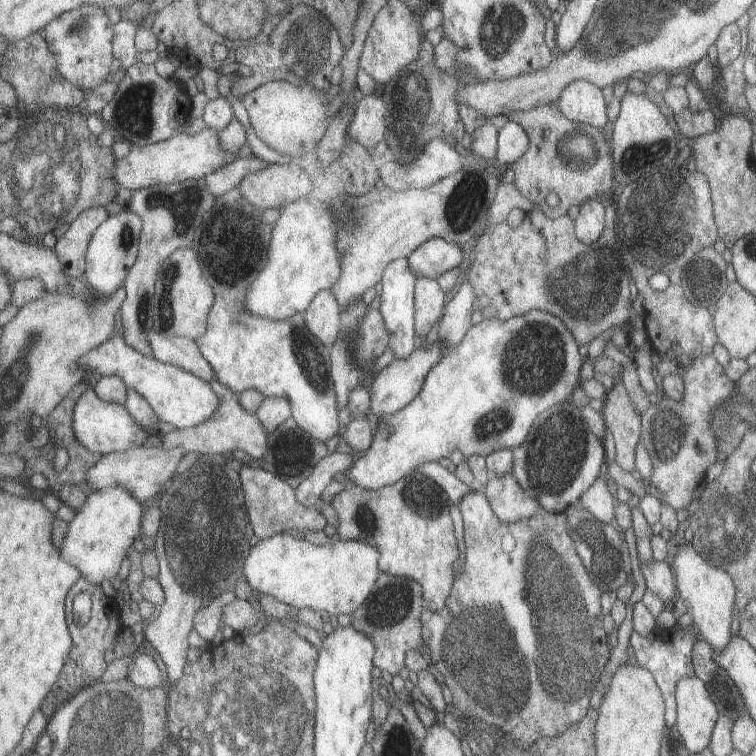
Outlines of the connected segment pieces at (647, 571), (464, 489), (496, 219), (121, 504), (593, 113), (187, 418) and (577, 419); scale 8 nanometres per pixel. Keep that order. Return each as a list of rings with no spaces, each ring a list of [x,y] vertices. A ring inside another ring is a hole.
[[[653,558],[649,562],[639,562],[639,566],[647,592],[653,592],[663,602],[671,604],[677,598],[677,580],[673,580],[673,572],[669,570],[667,562],[659,562]]]
[[[425,462],[425,464],[419,464],[413,472],[423,474],[423,476],[435,480],[435,482],[445,490],[445,494],[451,498],[453,504],[459,504],[461,498],[463,498],[467,492],[473,490],[469,484],[461,482],[459,478],[455,478],[455,474],[451,474],[447,468],[443,468],[443,466],[437,464],[437,462]]]
[[[501,180],[499,184],[499,190],[497,190],[497,196],[495,196],[495,202],[489,210],[489,224],[495,226],[495,224],[503,224],[507,214],[513,210],[513,208],[521,208],[523,212],[529,212],[533,210],[533,202],[529,202],[517,188],[515,188],[515,182],[505,182]]]
[[[105,488],[89,494],[89,500],[81,512],[77,512],[71,522],[71,532],[67,536],[67,544],[63,548],[63,558],[81,568],[81,572],[93,584],[101,584],[103,580],[113,580],[123,560],[129,556],[133,546],[139,546],[139,536],[143,536],[143,520],[147,514],[147,504],[141,502],[135,492],[129,488]]]
[[[587,80],[571,82],[557,100],[559,110],[573,122],[591,124],[595,130],[603,130],[607,124],[605,116],[605,98],[599,86]]]
[[[119,332],[115,338],[105,342],[103,346],[95,348],[81,360],[83,368],[97,370],[101,376],[123,376],[127,380],[129,388],[135,392],[141,392],[157,410],[161,422],[173,424],[177,430],[187,430],[187,428],[197,428],[211,418],[215,418],[223,406],[223,398],[219,396],[217,388],[213,388],[205,378],[187,372],[181,366],[175,364],[165,364],[157,360],[155,356],[149,358],[137,348],[133,348],[125,336]]]
[[[571,400],[553,404],[535,418],[525,442],[513,450],[515,480],[541,508],[547,512],[563,512],[571,506],[579,506],[583,492],[599,478],[601,466],[605,464],[603,450],[603,440],[591,432],[581,408]]]

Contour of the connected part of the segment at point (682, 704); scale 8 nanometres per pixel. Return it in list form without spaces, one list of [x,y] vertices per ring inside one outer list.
[[[699,676],[681,678],[677,682],[677,724],[683,744],[699,754],[711,744],[713,728],[721,718],[717,704],[711,700],[705,682]]]

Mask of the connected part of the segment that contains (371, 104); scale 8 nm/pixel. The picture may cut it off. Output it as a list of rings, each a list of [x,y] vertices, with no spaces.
[[[357,96],[357,112],[351,124],[351,140],[369,152],[387,138],[387,104],[381,96]]]

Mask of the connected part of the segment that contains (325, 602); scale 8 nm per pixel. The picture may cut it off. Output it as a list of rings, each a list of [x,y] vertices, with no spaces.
[[[277,534],[273,538],[259,540],[259,546],[253,550],[253,554],[247,560],[245,576],[247,576],[249,584],[255,586],[257,592],[269,594],[269,596],[277,598],[279,602],[295,606],[297,610],[315,608],[317,612],[325,610],[331,616],[335,616],[335,614],[353,616],[355,608],[365,604],[365,600],[371,596],[373,588],[377,586],[377,578],[381,576],[379,560],[381,560],[379,548],[375,548],[367,542],[339,540],[337,544],[317,546],[317,544],[311,544],[309,540],[305,540],[303,536],[297,536],[297,534]]]

